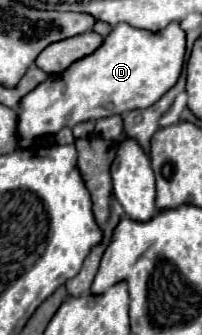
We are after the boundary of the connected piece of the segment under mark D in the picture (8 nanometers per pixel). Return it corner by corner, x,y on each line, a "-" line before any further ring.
128,23
116,25
100,49
88,55
88,59
80,59
80,63
68,67
68,71
60,73
56,83
40,83
36,91
30,91
22,99
18,119
20,147
32,145
36,137
58,133
62,127
74,127
82,121
154,105
170,87
176,85
184,67
184,55
186,33
180,23
170,23
158,33
136,29

